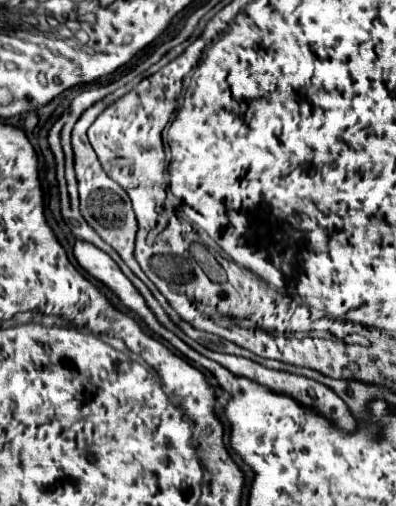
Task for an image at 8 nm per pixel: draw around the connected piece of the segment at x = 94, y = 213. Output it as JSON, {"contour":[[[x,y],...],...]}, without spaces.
{"contour":[[[120,89],[118,93],[110,93],[108,97],[104,97],[102,101],[94,103],[90,109],[86,109],[80,119],[76,121],[74,129],[72,129],[72,151],[74,151],[74,173],[76,173],[76,181],[78,181],[78,195],[80,195],[80,213],[84,217],[84,221],[100,235],[100,239],[104,243],[108,243],[118,255],[120,259],[132,269],[140,269],[134,261],[134,235],[136,235],[136,219],[134,219],[134,213],[132,213],[132,207],[130,207],[130,201],[128,201],[128,195],[126,191],[122,191],[118,187],[118,183],[114,183],[100,167],[96,155],[88,155],[88,153],[94,153],[88,139],[86,139],[86,131],[88,127],[96,121],[96,117],[108,107],[112,105],[120,95],[124,93],[124,89]]]}

